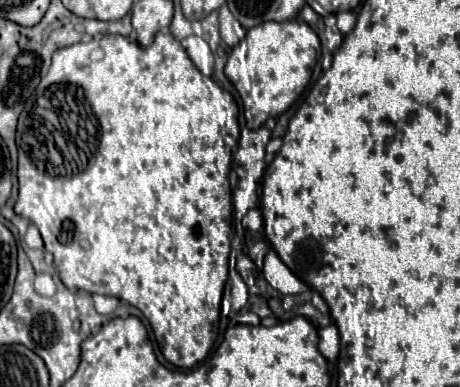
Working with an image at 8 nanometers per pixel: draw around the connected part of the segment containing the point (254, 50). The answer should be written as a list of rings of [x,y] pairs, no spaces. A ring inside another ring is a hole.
[[[304,20],[264,22],[264,24],[258,24],[246,32],[242,42],[236,48],[232,48],[224,72],[242,98],[248,128],[260,128],[268,118],[280,116],[282,112],[286,112],[294,104],[294,100],[304,92],[306,84],[310,82],[312,66],[316,62],[318,52],[320,52],[320,40],[318,40],[316,32]]]

